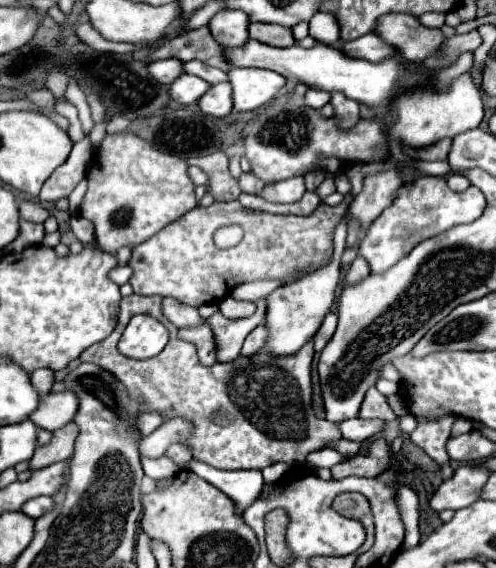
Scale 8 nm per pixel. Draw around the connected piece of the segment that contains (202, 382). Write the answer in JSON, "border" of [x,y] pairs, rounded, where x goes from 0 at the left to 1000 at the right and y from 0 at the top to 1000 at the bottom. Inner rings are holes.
{"border":[[[262,519],[262,523],[246,523],[234,579],[210,600],[177,611],[161,625],[161,636],[177,636],[190,643],[202,643],[206,650],[234,657],[234,667],[258,681],[258,692],[266,692],[266,699],[290,699],[286,727],[319,724],[331,731],[331,738],[343,738],[355,731],[383,738],[391,745],[391,759],[387,759],[387,769],[375,773],[371,780],[387,783],[387,805],[395,805],[399,812],[411,812],[435,826],[520,826],[520,829],[528,829],[532,822],[544,822],[560,812],[573,812],[581,819],[609,815],[609,812],[617,812],[621,798],[665,787],[669,776],[685,773],[685,759],[677,755],[677,745],[641,738],[633,731],[629,664],[625,664],[629,629],[633,629],[633,611],[625,600],[621,607],[613,607],[613,614],[605,614],[605,621],[597,621],[597,629],[540,629],[540,621],[524,618],[524,621],[516,621],[516,629],[500,629],[500,632],[480,629],[476,636],[468,636],[460,643],[431,639],[423,646],[411,646],[399,639],[395,611],[379,600],[367,600],[359,593],[359,579],[331,558],[323,519],[302,519],[302,523]],[[278,551],[294,551],[294,555],[323,562],[327,572],[343,583],[343,600],[327,614],[327,621],[319,621],[315,629],[302,629],[302,632],[286,632],[286,636],[250,629],[234,614],[238,597],[242,597],[246,583],[254,579],[258,565]]]}

